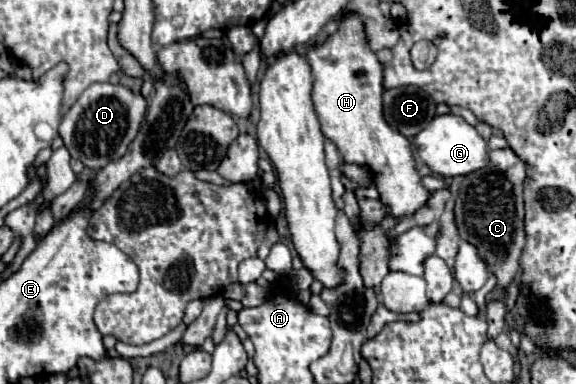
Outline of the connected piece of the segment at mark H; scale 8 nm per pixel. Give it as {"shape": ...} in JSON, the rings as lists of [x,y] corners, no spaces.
{"shape":[[[343,16],[339,32],[329,36],[323,46],[313,44],[307,60],[315,76],[313,104],[323,134],[337,144],[345,162],[367,164],[375,172],[375,186],[381,194],[381,202],[391,206],[393,216],[413,214],[431,194],[421,184],[409,140],[399,136],[399,132],[383,120],[383,66],[365,40],[365,28],[359,16]]]}

